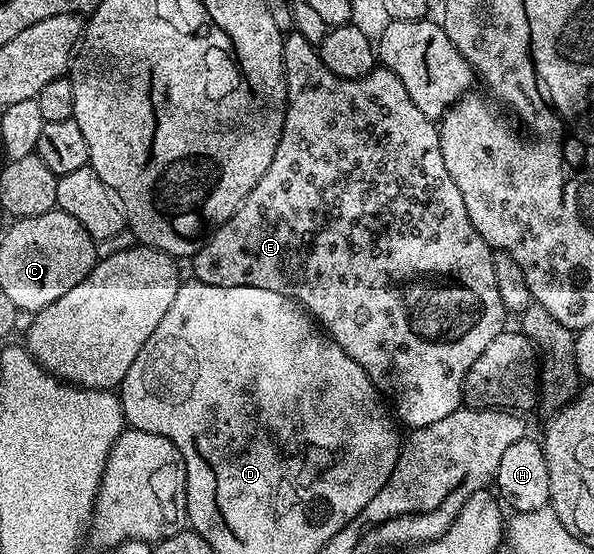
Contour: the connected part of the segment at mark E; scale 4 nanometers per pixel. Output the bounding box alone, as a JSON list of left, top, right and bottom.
[192,31,508,430]

